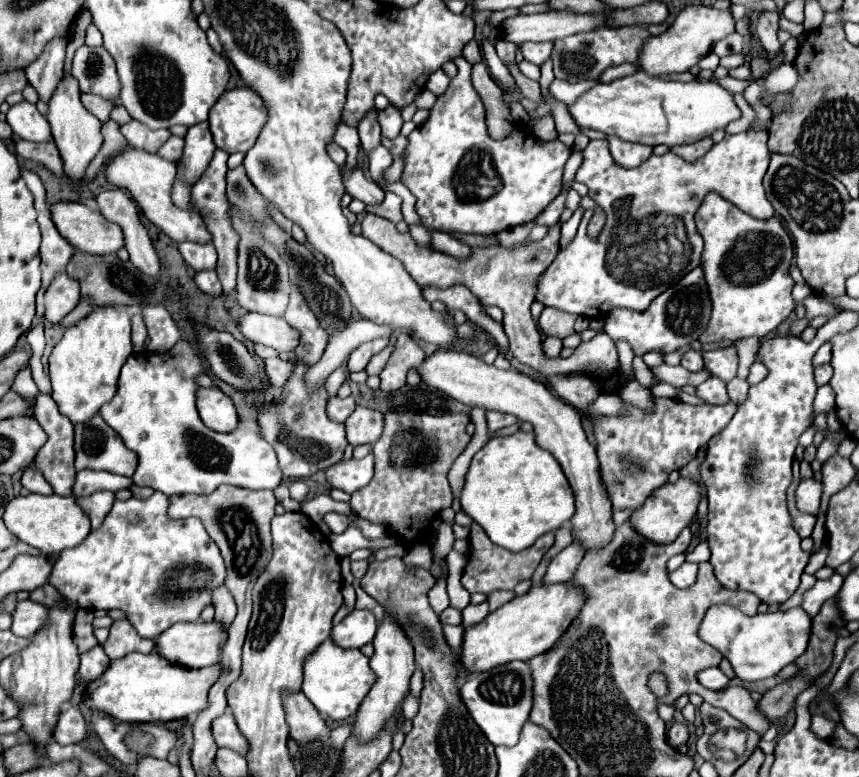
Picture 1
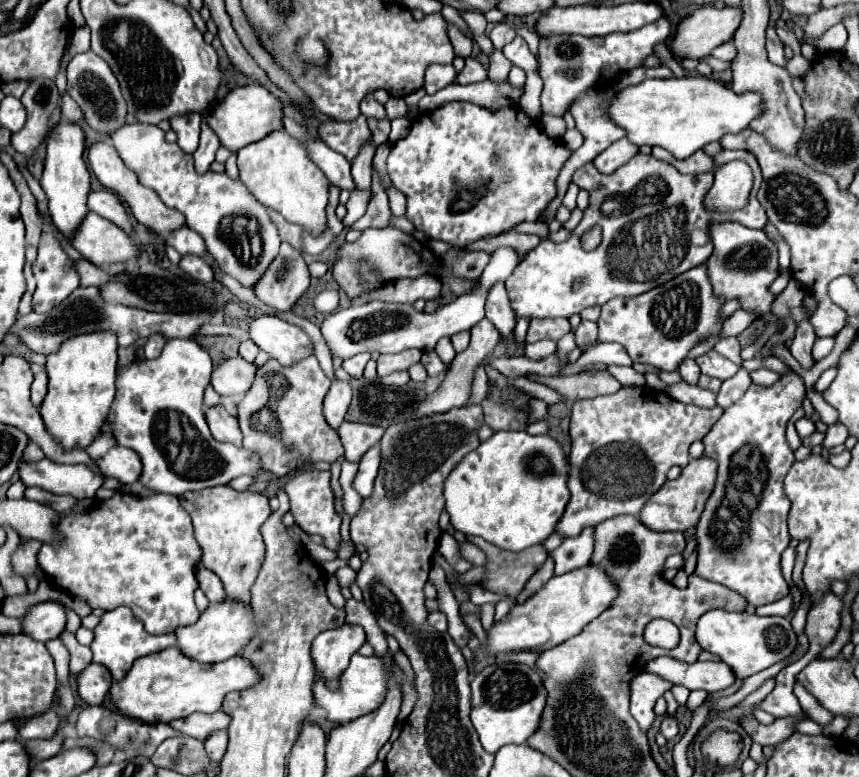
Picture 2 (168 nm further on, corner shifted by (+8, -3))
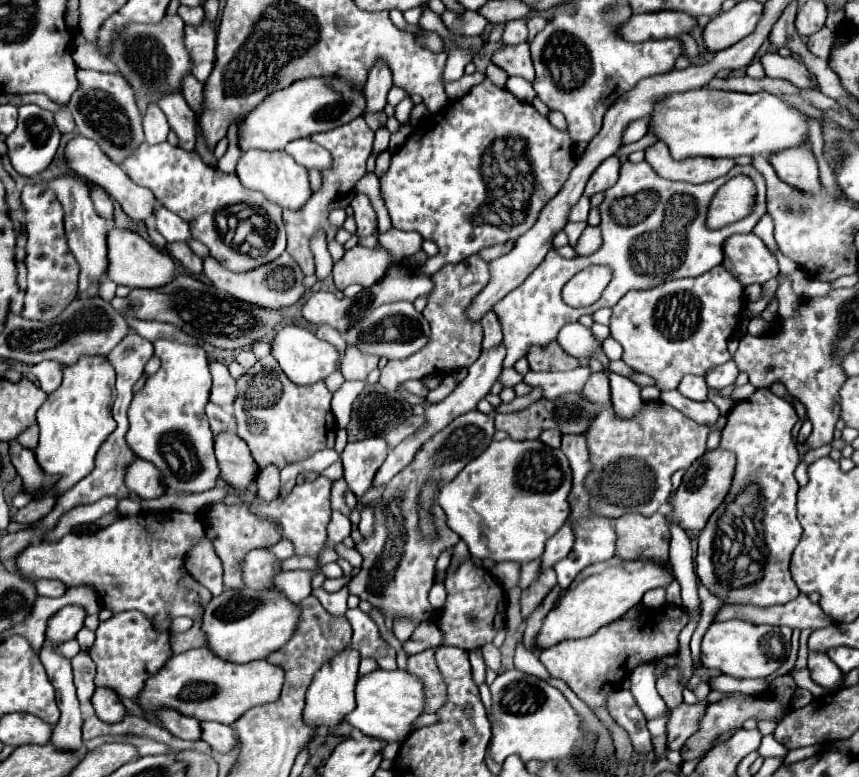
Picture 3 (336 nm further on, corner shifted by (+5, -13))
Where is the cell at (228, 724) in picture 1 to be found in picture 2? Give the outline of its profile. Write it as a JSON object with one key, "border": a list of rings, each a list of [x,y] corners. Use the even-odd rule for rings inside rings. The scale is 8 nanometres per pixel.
{"border":[[[216,711],[212,715],[192,713],[192,715],[184,717],[184,719],[174,719],[174,721],[170,721],[170,727],[180,731],[182,735],[204,741],[212,731],[216,731],[220,727],[228,727],[228,723],[230,723],[228,715],[224,711]]]}

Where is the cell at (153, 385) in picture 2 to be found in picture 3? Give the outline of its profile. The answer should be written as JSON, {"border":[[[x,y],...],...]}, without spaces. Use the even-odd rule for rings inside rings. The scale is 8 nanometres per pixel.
{"border":[[[155,341],[155,355],[161,359],[161,369],[147,379],[143,389],[133,395],[131,407],[129,407],[129,431],[127,431],[127,445],[131,445],[131,451],[151,461],[161,473],[167,489],[179,491],[179,493],[203,493],[207,489],[213,489],[221,477],[217,459],[214,453],[214,435],[209,427],[205,406],[211,393],[211,373],[207,365],[207,355],[199,345],[185,345],[175,341]]]}

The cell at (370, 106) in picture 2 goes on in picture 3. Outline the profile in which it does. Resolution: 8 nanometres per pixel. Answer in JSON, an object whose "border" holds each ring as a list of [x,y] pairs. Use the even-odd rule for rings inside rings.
{"border":[[[377,63],[371,71],[369,71],[369,79],[367,85],[363,89],[365,95],[365,113],[379,113],[385,109],[387,105],[387,93],[393,87],[393,79],[391,79],[391,71],[383,65]]]}

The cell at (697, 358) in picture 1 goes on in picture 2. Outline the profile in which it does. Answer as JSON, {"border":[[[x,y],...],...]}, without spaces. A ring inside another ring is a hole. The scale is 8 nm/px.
{"border":[[[684,359],[684,363],[680,363],[680,377],[682,381],[696,385],[700,379],[700,367],[696,365],[694,359]]]}

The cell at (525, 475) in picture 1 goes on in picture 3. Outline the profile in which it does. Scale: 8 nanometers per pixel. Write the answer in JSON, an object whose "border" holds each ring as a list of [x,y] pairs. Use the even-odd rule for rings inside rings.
{"border":[[[493,441],[477,459],[469,461],[467,467],[449,481],[439,493],[439,505],[447,515],[447,525],[467,543],[475,559],[493,559],[493,561],[517,561],[527,563],[543,555],[547,539],[551,539],[571,509],[567,509],[567,495],[571,493],[571,467],[561,449],[543,445],[535,441]]]}

